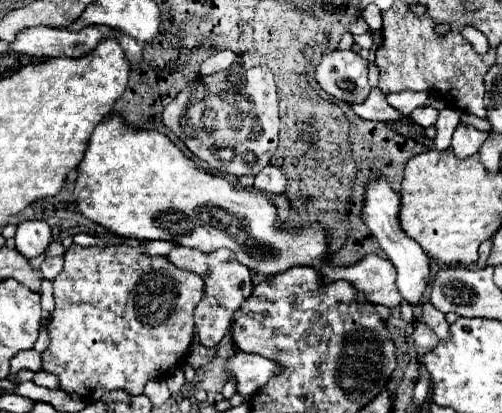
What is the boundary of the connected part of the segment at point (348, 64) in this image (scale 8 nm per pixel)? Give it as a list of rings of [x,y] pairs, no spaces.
[[[334,50],[322,56],[314,78],[326,94],[344,102],[366,100],[370,92],[368,62],[352,50]]]

